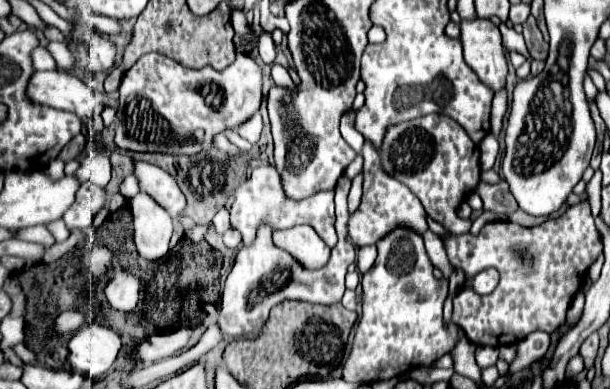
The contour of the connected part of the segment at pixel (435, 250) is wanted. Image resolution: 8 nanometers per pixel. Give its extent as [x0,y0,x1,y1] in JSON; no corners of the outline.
[424,229,454,279]

